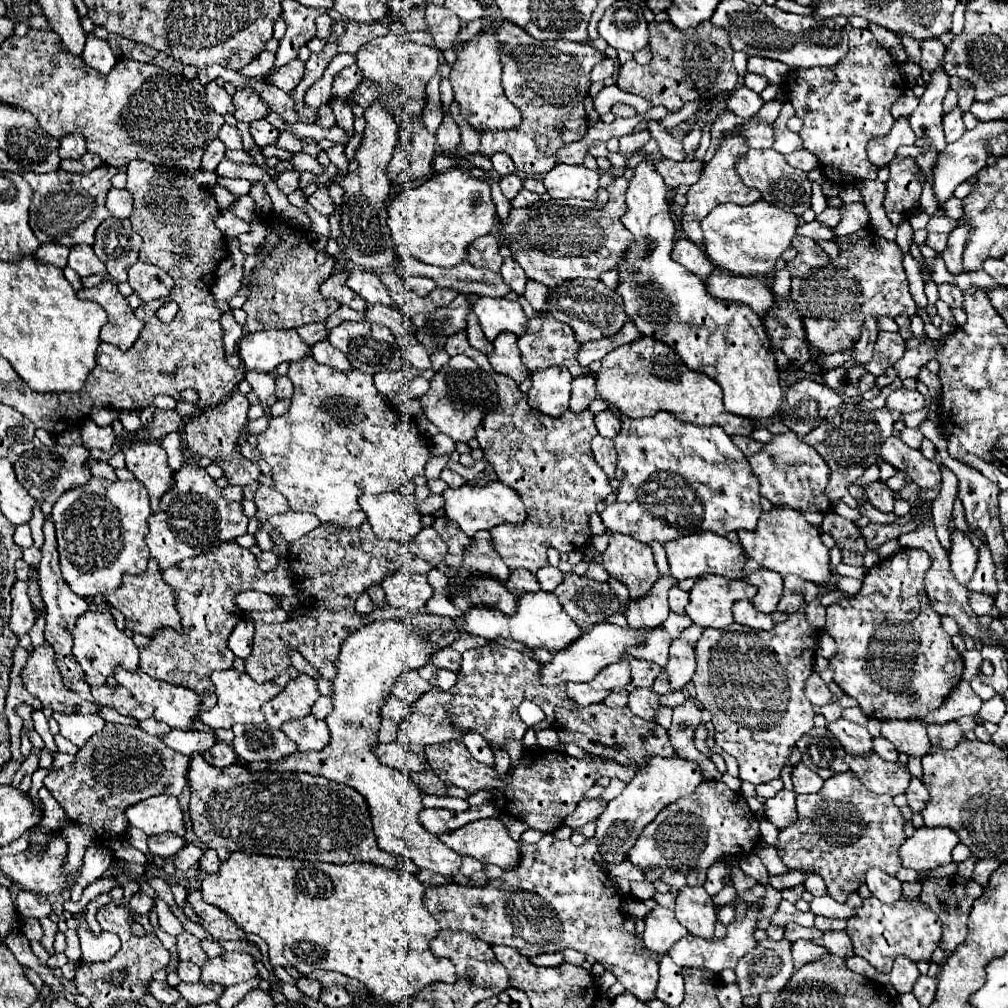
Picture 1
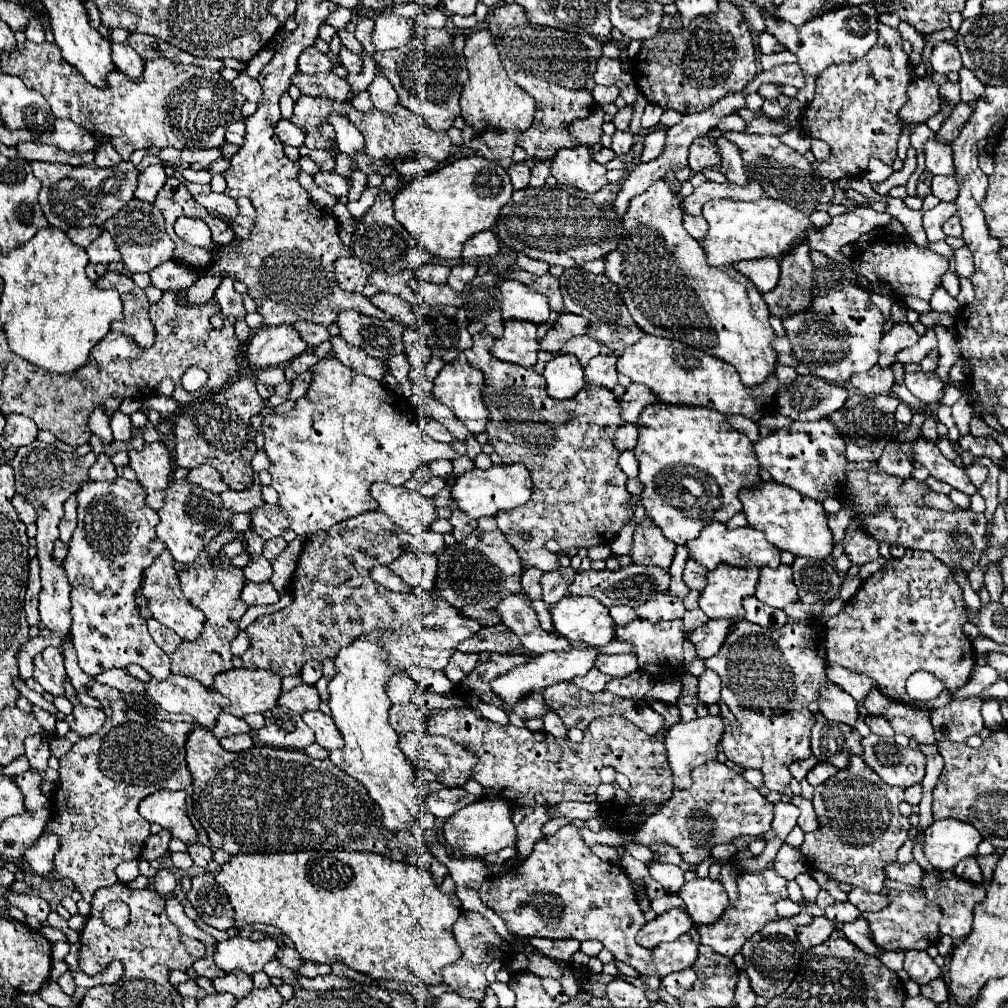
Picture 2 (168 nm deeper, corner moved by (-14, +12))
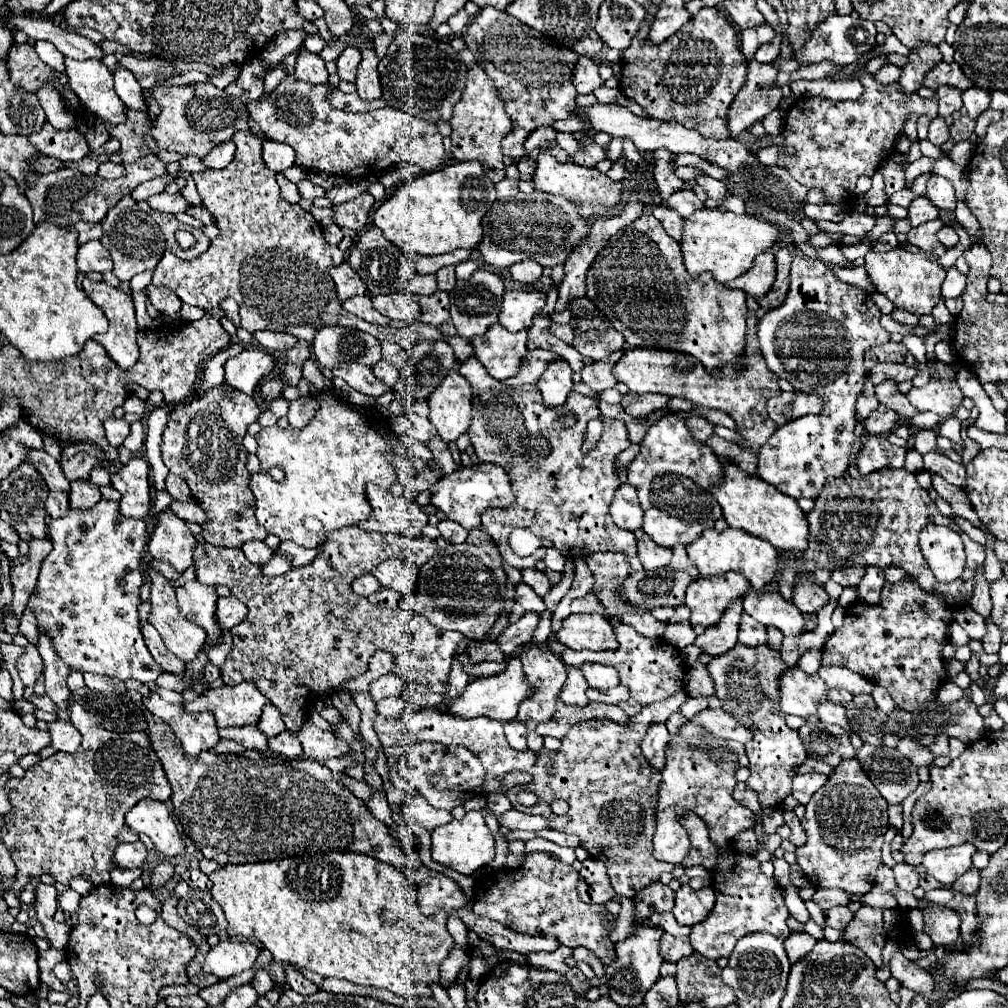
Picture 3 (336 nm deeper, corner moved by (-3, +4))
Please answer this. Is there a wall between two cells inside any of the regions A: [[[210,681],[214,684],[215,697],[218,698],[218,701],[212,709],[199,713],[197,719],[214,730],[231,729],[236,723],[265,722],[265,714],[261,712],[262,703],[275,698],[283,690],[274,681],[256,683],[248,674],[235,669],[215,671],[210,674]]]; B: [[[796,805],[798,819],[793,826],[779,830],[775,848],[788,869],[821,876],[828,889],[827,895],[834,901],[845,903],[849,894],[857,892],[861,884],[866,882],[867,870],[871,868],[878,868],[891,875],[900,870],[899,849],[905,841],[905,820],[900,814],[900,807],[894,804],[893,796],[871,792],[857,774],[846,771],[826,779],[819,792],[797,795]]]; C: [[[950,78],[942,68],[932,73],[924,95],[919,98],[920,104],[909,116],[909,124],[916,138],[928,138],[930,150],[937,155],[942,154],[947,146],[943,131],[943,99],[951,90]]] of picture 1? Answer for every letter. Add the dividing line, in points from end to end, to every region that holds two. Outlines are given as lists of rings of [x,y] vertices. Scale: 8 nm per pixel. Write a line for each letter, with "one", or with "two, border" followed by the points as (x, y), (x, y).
A: one
B: one
C: one

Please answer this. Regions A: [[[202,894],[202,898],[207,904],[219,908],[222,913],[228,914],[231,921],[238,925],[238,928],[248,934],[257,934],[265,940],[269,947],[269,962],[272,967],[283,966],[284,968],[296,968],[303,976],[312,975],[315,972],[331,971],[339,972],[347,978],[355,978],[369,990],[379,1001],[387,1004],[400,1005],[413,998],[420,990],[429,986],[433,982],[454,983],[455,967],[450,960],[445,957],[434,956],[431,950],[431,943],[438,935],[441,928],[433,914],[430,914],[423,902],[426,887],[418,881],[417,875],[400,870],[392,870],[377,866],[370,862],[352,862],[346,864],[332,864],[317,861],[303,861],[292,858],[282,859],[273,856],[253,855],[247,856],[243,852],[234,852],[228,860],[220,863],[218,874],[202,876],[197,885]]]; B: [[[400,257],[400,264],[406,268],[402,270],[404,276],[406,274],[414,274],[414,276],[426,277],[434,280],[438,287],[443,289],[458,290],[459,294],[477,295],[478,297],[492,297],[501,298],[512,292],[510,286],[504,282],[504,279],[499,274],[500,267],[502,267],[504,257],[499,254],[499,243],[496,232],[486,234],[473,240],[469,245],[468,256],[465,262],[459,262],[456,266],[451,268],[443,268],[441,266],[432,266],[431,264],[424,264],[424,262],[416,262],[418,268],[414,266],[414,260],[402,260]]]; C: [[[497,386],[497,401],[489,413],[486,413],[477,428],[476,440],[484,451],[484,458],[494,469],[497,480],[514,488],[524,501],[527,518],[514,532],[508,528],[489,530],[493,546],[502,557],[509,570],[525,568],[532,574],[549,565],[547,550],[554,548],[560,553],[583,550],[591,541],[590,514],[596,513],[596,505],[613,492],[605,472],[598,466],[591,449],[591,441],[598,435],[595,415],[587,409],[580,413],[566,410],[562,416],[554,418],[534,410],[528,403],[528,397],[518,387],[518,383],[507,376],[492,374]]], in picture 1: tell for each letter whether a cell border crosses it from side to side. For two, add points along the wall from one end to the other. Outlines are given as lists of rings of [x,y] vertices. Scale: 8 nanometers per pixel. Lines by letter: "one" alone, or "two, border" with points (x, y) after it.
A: one
B: two, border (466, 261), (468, 260), (476, 266), (487, 267), (498, 272)
C: one

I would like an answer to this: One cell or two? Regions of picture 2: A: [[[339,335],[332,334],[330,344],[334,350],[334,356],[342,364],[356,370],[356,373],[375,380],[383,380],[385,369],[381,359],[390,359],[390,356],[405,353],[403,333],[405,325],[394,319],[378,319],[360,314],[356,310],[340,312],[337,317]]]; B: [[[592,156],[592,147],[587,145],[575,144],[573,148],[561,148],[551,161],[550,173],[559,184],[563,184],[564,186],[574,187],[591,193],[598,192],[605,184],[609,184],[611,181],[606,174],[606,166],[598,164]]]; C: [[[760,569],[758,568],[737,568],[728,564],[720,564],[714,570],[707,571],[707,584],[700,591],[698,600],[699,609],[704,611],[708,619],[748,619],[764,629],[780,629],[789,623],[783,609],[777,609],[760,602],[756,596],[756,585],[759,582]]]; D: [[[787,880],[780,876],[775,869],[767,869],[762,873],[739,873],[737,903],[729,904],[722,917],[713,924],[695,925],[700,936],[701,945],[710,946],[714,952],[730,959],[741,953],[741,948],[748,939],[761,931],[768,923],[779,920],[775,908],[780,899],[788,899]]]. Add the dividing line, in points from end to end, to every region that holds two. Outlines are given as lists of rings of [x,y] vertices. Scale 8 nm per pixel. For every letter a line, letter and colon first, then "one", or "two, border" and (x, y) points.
A: two, border (338, 335), (349, 344), (358, 346), (369, 355), (380, 359)
B: one
C: two, border (752, 596), (747, 595), (741, 602), (745, 618)
D: one

